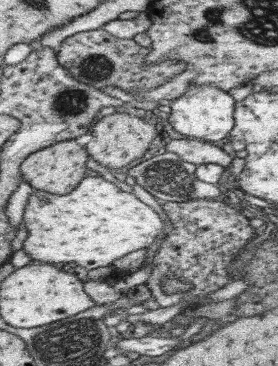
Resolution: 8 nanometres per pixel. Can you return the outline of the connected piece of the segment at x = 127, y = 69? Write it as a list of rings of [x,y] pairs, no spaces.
[[[99,28],[64,38],[56,52],[56,59],[59,66],[65,67],[73,79],[89,87],[103,90],[107,86],[112,86],[133,94],[141,94],[145,90],[162,86],[186,68],[186,62],[181,58],[180,60],[165,59],[145,65],[147,54],[149,54],[149,47],[136,44],[132,38],[117,38]]]

